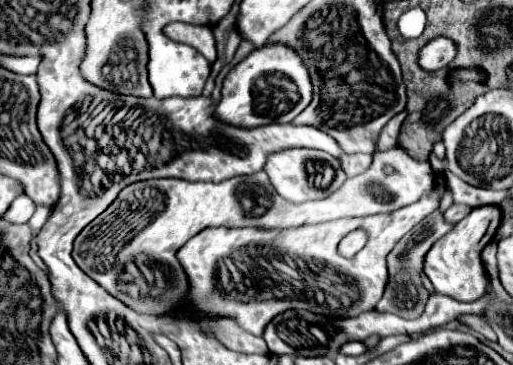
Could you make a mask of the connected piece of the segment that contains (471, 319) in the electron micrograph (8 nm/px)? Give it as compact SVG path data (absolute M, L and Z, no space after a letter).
M462 314L462 316L458 316L458 322L468 326L468 328L472 328L478 334L482 334L488 342L496 340L496 332L490 328L488 320L482 314Z

